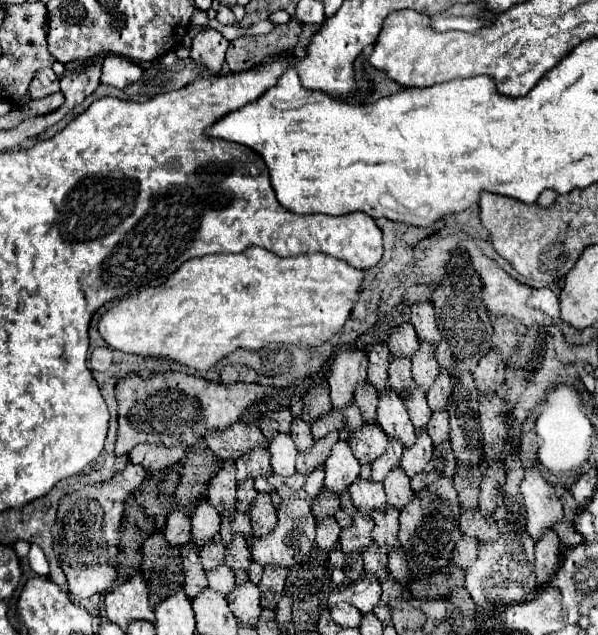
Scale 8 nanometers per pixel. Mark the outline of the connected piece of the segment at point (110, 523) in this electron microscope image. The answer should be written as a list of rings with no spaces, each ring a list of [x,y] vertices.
[[[131,461],[123,471],[117,471],[109,481],[97,485],[85,485],[81,491],[73,491],[59,501],[57,521],[53,523],[53,549],[59,565],[67,577],[69,593],[73,597],[89,597],[93,593],[105,593],[115,581],[119,527],[127,495],[141,485],[145,469]]]

